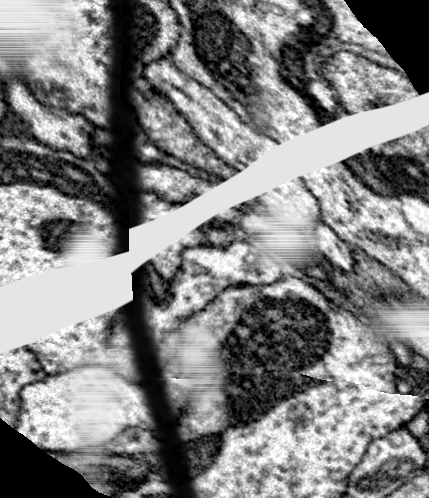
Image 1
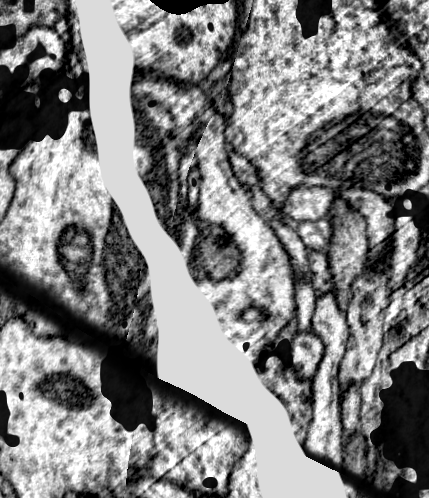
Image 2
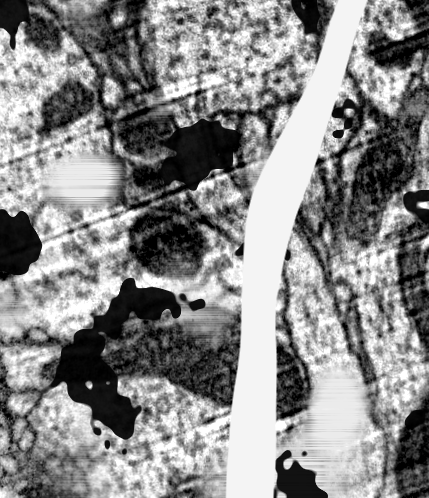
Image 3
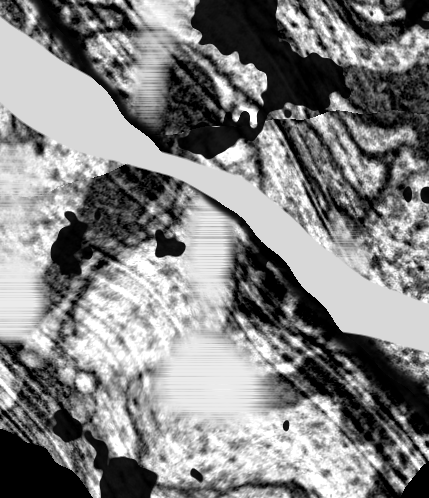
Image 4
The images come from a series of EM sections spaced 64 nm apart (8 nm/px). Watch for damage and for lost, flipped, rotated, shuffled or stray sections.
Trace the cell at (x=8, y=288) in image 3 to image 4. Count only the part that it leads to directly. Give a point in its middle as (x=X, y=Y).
(x=85, y=381)

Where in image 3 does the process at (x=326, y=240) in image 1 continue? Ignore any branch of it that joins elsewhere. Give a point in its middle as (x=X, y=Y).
(x=342, y=292)

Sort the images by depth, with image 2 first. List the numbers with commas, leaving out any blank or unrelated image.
2, 1, 4, 3

